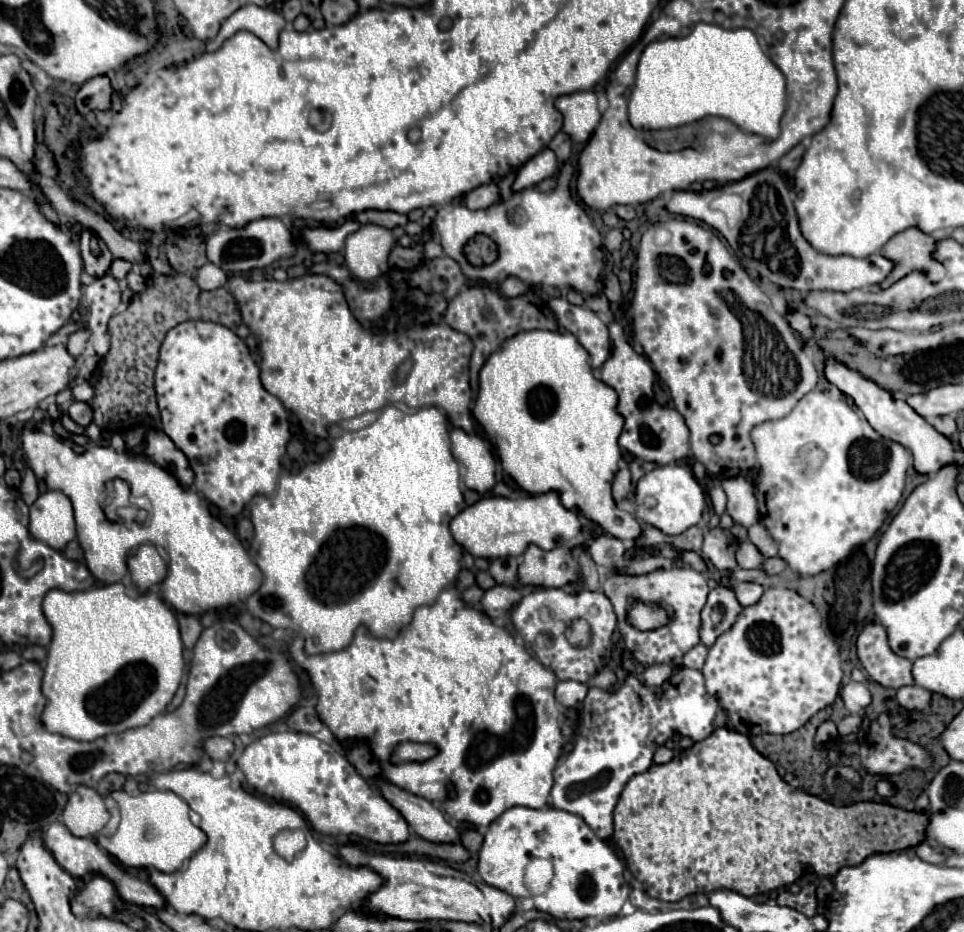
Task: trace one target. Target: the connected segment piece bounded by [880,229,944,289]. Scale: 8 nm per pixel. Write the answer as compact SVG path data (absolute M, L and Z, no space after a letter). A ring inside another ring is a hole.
M906 229L898 235L894 235L884 249L880 251L884 257L896 261L896 267L892 269L892 273L880 283L882 289L888 289L894 281L902 279L904 275L908 275L914 269L926 273L932 281L938 281L944 275L944 267L934 261L930 257L930 253L934 251L934 239L920 233L918 229ZM914 261L914 265L912 265Z

